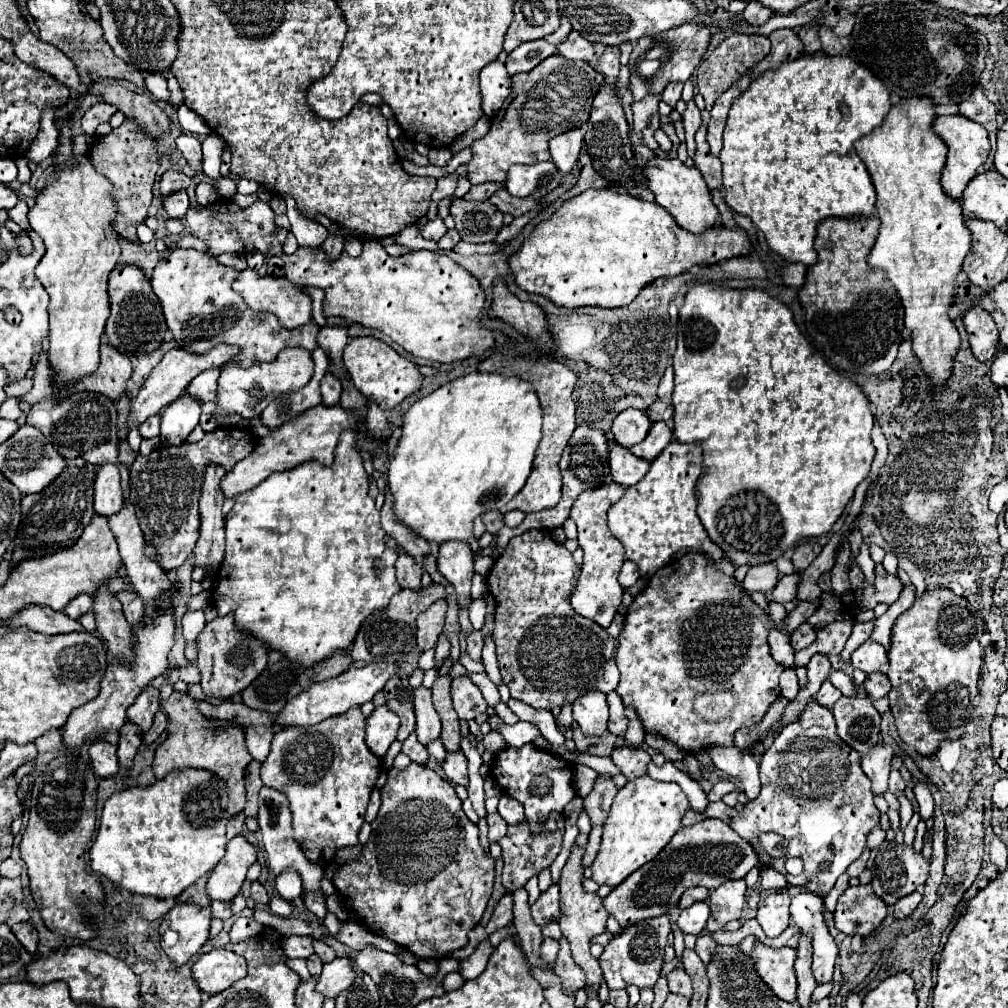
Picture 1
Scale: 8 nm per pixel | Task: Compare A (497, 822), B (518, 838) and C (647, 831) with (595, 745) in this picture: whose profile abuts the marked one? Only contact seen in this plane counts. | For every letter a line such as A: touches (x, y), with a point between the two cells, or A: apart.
A: apart
B: apart
C: apart

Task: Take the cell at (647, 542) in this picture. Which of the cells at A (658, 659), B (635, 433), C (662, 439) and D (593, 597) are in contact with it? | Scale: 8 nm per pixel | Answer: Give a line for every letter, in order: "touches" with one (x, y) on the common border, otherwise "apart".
A: touches (704, 556)
B: apart
C: touches (663, 451)
D: touches (609, 528)

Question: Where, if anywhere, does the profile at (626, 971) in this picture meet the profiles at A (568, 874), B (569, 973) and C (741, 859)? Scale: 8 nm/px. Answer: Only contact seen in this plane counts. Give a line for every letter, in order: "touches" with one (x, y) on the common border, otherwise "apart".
A: touches (600, 966)
B: apart
C: touches (644, 920)

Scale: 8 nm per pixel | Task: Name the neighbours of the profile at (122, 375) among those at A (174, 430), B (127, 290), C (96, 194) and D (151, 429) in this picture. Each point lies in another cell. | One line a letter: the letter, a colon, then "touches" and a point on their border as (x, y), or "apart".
A: apart
B: touches (115, 348)
C: touches (99, 364)
D: apart

